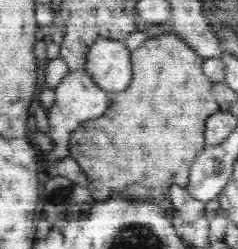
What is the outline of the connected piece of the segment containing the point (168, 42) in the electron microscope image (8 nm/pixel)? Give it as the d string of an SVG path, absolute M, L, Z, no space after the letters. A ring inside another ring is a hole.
M168 26L163 34L144 41L140 48L131 52L132 78L128 88L122 92L111 93L110 108L100 118L84 121L69 137L69 152L81 170L86 174L86 187L96 201L110 199L114 194L122 194L126 199L140 200L152 203L165 210L166 217L170 218L173 205L166 194L170 186L178 184L186 187L189 181L191 164L206 148L204 129L207 118L220 110L219 104L211 93L213 80L201 70L205 58L188 46L178 33ZM128 152L144 152L144 156L128 156Z

